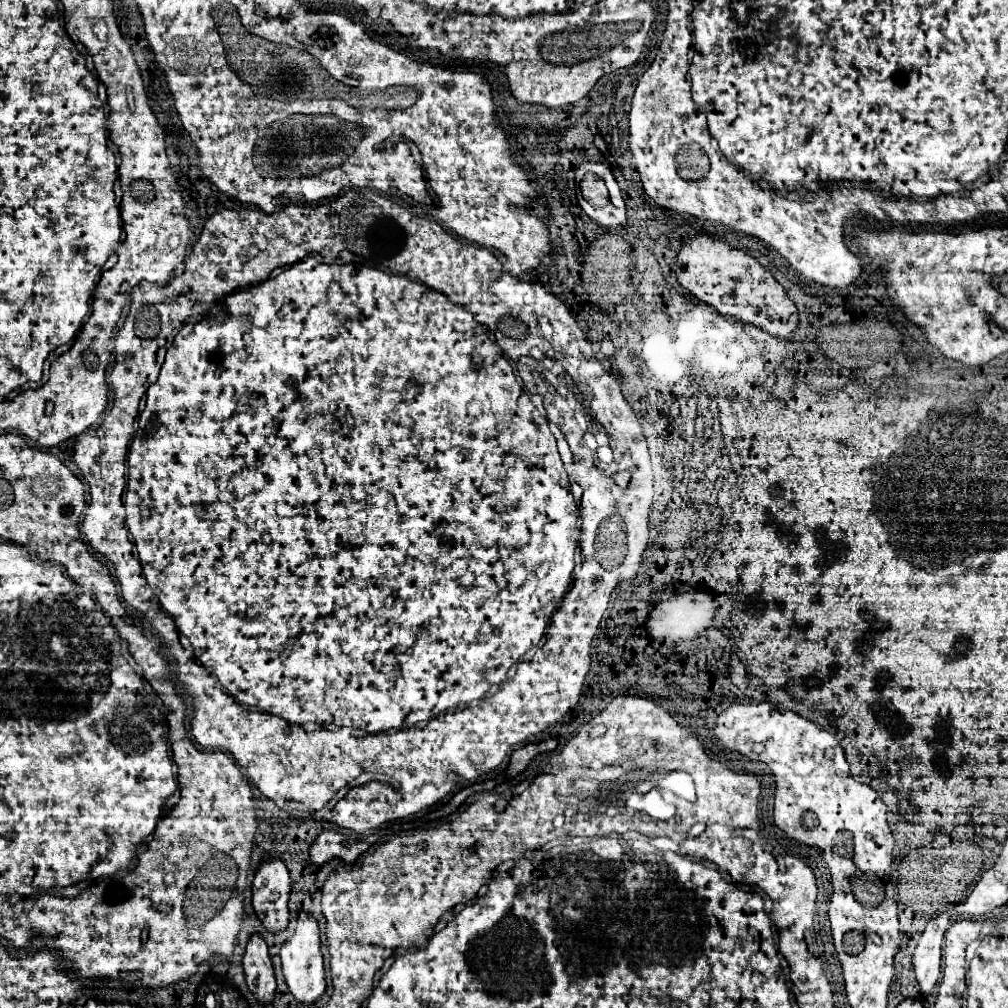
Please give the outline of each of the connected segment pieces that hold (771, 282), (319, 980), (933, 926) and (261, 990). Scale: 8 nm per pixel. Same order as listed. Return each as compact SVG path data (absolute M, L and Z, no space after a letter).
M706 235L690 239L678 253L676 275L684 289L696 299L712 305L722 315L736 317L738 321L754 325L780 339L790 339L792 331L798 329L798 311L784 287L764 265L740 249L712 241Z
M300 911L296 931L286 943L282 943L280 957L282 957L282 973L286 977L290 993L300 1003L316 1001L324 993L326 981L324 981L324 959L322 959L322 951L320 951L320 927L318 927L318 921L314 919L314 915Z
M942 913L928 921L926 931L922 933L916 951L914 951L914 973L918 979L918 985L924 993L932 993L936 987L940 973L942 973L942 961L940 961L940 949L946 929L950 927L950 915Z
M254 933L246 945L246 953L242 959L244 975L250 991L258 997L258 1001L268 1003L274 999L276 993L276 979L274 979L274 967L268 955L266 941Z

